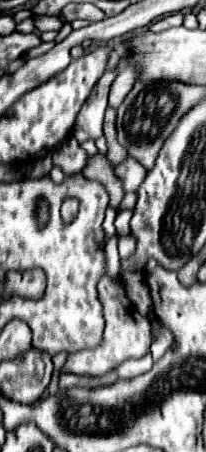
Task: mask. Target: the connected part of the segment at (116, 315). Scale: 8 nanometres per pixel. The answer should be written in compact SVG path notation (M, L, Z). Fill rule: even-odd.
M108 275L102 277L100 283L98 283L98 291L100 291L100 301L102 301L104 319L106 319L102 343L96 349L72 353L72 357L66 359L60 373L74 373L74 375L80 375L80 377L84 377L84 375L102 377L102 375L114 371L126 359L142 359L142 357L148 355L148 349L150 349L150 343L152 343L150 321L136 311L132 301L128 301L120 279L118 277L114 279L114 277L108 277Z

